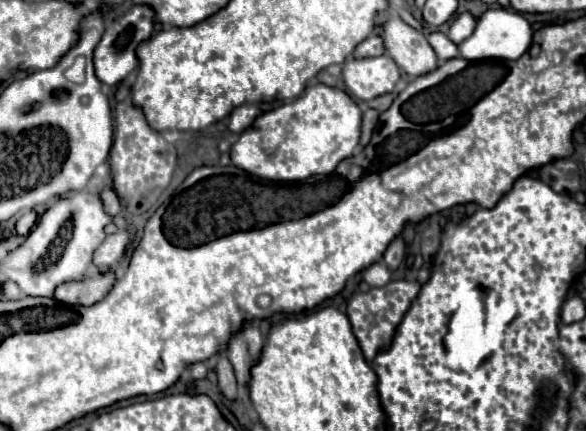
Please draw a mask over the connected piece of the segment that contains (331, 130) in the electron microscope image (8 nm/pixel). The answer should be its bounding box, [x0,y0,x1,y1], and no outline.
[231,83,361,182]

